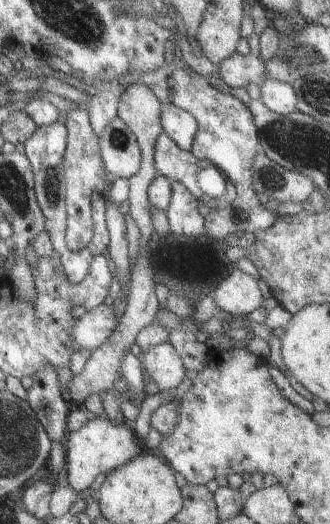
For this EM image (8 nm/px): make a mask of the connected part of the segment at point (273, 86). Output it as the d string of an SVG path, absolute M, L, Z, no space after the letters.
M264 79L259 84L260 101L268 110L285 115L295 110L296 97L291 84Z

